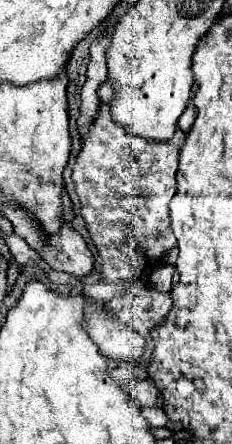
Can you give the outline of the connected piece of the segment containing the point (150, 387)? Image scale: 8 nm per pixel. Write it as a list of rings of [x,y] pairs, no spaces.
[[[141,379],[135,385],[135,399],[141,407],[163,407],[163,397],[151,379]]]

